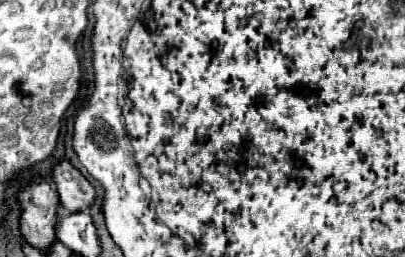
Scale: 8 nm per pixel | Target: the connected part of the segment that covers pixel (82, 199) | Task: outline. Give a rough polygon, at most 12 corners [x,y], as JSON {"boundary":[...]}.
{"boundary":[[68,160],[54,166],[60,206],[66,212],[92,204],[94,188]]}

